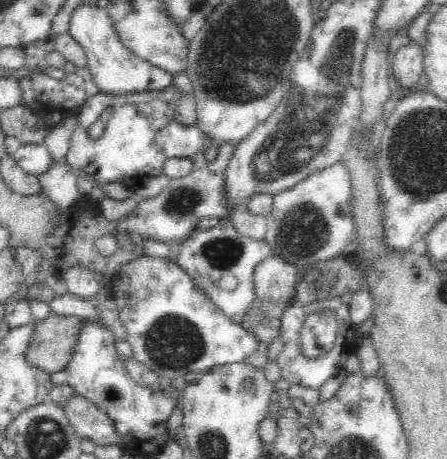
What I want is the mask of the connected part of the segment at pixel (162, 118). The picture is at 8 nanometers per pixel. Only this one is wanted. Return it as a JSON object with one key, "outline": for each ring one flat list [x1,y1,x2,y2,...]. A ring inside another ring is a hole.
{"outline":[[175,85,165,90,121,96,108,96,98,92,88,98,79,111,78,123,66,153,66,164,76,171,81,169,87,172,97,183,118,182,132,189,138,188,143,178,147,180,147,176,154,177,162,173,166,156,155,146,155,136,159,128,174,120,182,95],[107,107,111,107,111,116,107,119,103,132,96,139,91,139,87,130]]}

